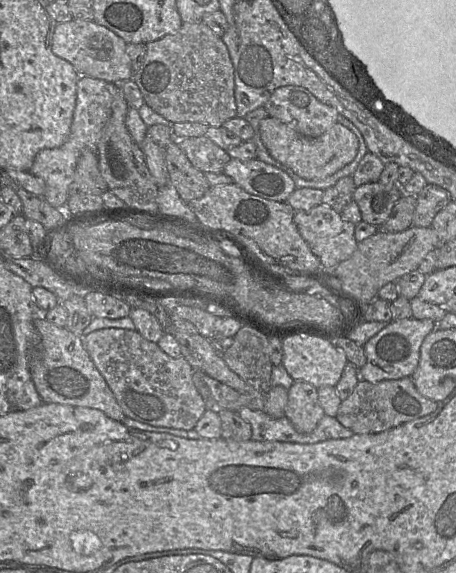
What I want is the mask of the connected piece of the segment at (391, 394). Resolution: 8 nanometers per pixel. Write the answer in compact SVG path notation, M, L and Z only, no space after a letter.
M411 377L370 383L360 378L351 395L341 401L336 419L354 434L380 433L434 413L438 402L422 396Z

